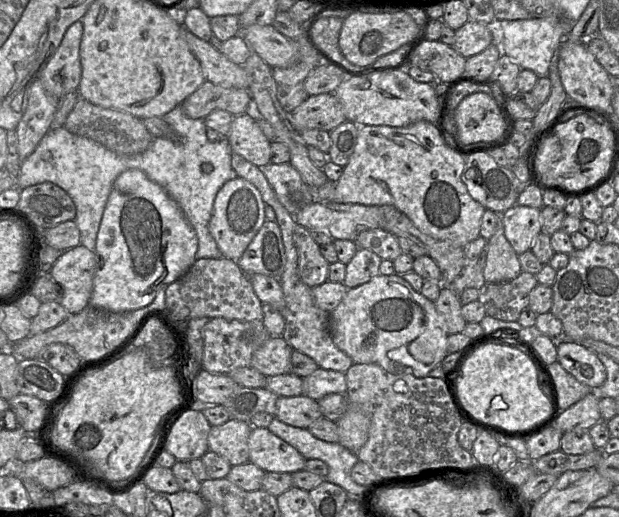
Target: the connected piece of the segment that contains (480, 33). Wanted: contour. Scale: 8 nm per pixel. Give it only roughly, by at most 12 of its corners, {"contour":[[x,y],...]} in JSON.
{"contour":[[467,21],[452,48],[465,58],[493,43],[493,26]]}

